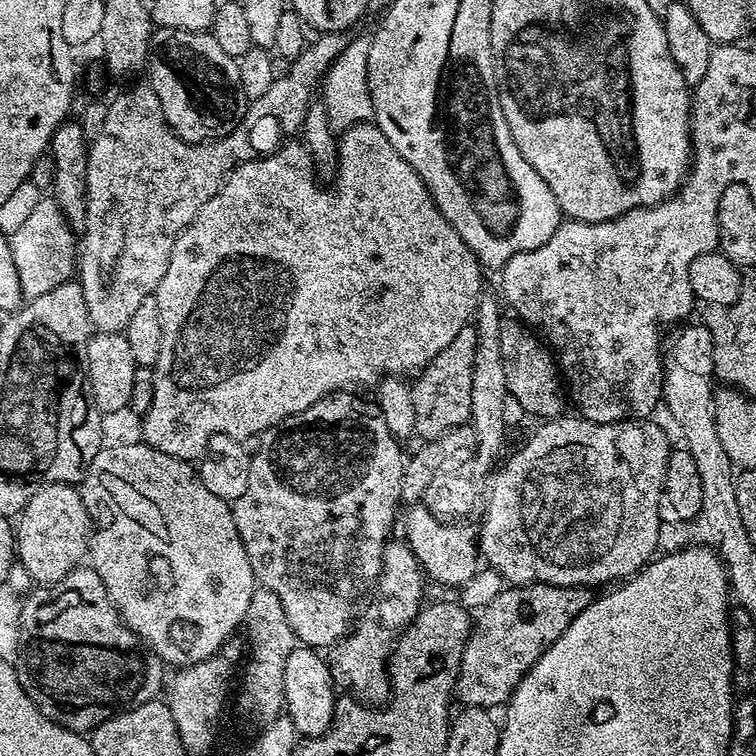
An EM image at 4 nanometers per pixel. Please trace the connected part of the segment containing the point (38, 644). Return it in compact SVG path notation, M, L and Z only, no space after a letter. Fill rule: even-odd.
M79 566L57 584L33 587L23 597L20 605L20 648L14 661L16 677L30 702L34 702L42 715L72 732L88 734L102 722L157 699L159 692L156 691L159 688L161 691L165 683L166 668L158 657L148 654L143 660L134 649L120 644L120 640L132 639L131 630L124 625L112 599L106 594L106 586L102 586L102 578L98 578L91 566Z

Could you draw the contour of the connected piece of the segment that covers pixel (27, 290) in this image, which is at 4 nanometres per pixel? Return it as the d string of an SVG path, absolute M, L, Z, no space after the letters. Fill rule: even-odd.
M41 198L34 210L27 216L26 222L18 227L18 232L10 236L14 266L18 270L20 295L25 301L54 290L54 286L65 284L73 279L78 264L78 244L72 241L73 229L64 218L64 211L55 200Z

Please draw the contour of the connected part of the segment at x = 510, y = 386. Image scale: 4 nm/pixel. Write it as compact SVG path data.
M503 319L499 328L499 350L502 354L502 364L505 371L506 386L508 393L514 396L515 401L522 406L529 416L536 416L538 420L555 419L563 413L564 400L566 404L566 392L559 368L555 364L555 357L548 346L519 319Z

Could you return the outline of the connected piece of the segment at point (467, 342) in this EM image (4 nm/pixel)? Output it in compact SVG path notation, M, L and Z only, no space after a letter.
M469 326L458 330L454 342L442 349L415 377L411 394L416 415L415 435L425 441L435 439L452 427L468 423L470 414L470 378L474 368L476 330Z

